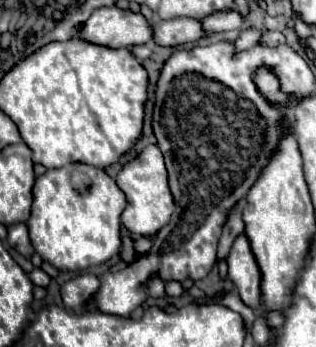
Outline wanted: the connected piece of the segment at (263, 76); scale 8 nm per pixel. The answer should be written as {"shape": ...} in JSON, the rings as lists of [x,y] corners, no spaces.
{"shape":[[[261,67],[261,69],[255,73],[255,83],[257,83],[257,87],[259,87],[259,91],[263,93],[265,99],[275,101],[275,103],[283,103],[283,101],[285,101],[285,95],[281,93],[277,79],[269,73],[267,67]]]}

